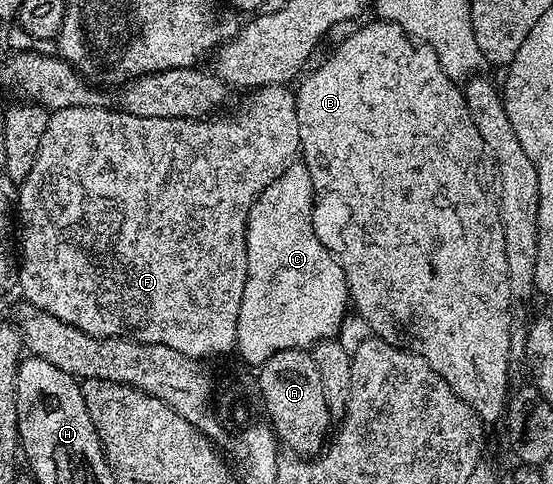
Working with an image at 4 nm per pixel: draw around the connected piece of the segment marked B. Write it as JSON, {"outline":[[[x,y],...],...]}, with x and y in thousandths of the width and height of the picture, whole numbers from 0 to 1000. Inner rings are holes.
{"outline":[[[689,39],[678,45],[676,68],[669,60],[644,62],[620,93],[606,97],[604,112],[577,143],[564,145],[561,153],[555,149],[535,176],[532,202],[546,298],[542,324],[564,362],[568,399],[582,399],[582,415],[568,415],[568,475],[579,502],[586,502],[586,510],[593,510],[617,543],[638,645],[664,663],[671,690],[765,738],[774,758],[781,758],[781,767],[788,767],[796,783],[803,783],[803,791],[810,791],[810,800],[839,824],[839,833],[864,851],[873,880],[886,882],[910,868],[924,802],[922,630],[929,622],[919,585],[919,533],[911,529],[902,440],[897,438],[901,405],[890,403],[882,347],[886,314],[879,310],[875,287],[868,287],[868,271],[843,217],[841,190],[808,155],[803,138],[796,138],[788,105],[750,89],[741,70],[716,48]]]}

